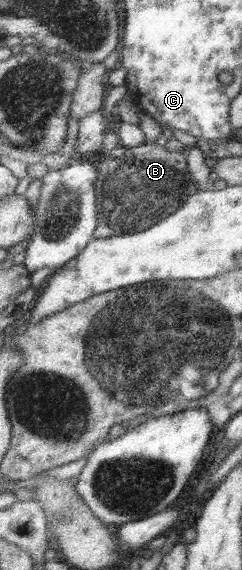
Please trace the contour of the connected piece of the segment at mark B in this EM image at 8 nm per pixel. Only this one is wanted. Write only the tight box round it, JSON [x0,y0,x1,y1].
[94,141,198,238]

